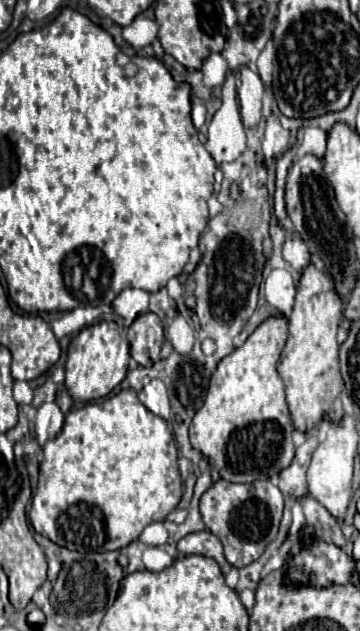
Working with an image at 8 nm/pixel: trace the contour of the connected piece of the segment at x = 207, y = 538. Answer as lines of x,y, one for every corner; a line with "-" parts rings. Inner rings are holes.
208,529
198,531
198,533
188,533
186,537
182,537
182,541
178,541
178,551
184,555
204,555
204,557
216,559
216,563
220,565
224,575
232,567
224,557
220,539
216,535
212,535

